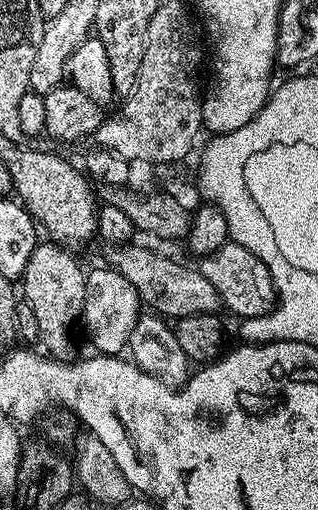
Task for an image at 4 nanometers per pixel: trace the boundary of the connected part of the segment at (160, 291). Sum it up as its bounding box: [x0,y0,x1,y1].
[110,245,220,321]

